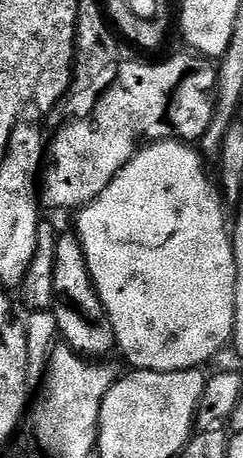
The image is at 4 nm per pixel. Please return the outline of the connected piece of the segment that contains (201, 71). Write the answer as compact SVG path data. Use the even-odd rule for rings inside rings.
M178 53L167 61L156 62L155 65L150 61L123 60L118 66L117 82L101 94L102 106L95 111L94 118L91 121L78 121L75 125L64 126L55 135L54 141L52 137L49 142L48 160L40 177L40 201L47 210L77 211L85 205L91 205L116 179L119 171L138 154L144 142L171 139L187 143L201 142L208 127L212 127L220 104L220 78L213 60L194 53Z

